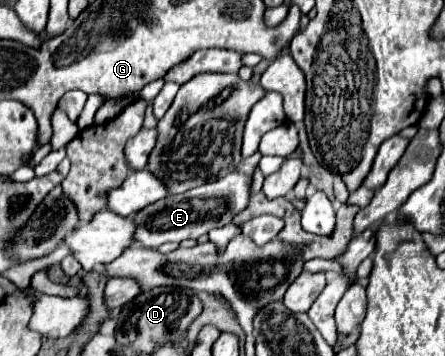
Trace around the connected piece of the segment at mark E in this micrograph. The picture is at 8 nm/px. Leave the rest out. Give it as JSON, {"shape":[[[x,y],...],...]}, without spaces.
{"shape":[[[233,171],[227,177],[217,179],[215,183],[205,183],[181,195],[163,197],[161,201],[155,201],[153,205],[147,205],[145,209],[141,209],[141,213],[133,215],[133,223],[137,225],[133,243],[143,247],[159,247],[167,241],[181,243],[183,239],[197,239],[199,235],[205,235],[215,227],[223,227],[231,223],[231,219],[241,209],[247,207],[249,185],[251,185],[251,177]]]}

